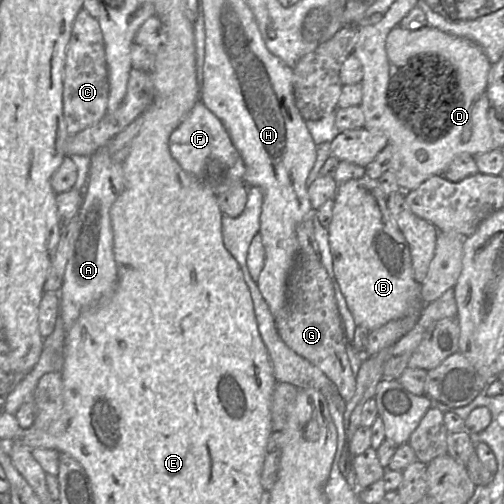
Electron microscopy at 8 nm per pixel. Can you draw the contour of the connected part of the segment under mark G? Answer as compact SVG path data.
M299 253L287 278L287 302L274 318L282 341L296 354L318 367L337 387L348 402L355 394L354 376L347 354L347 340L338 310L334 286L319 255Z

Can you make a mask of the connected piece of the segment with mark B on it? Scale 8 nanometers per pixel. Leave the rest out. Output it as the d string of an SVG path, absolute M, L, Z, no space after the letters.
M364 175L339 184L333 201L332 219L327 228L333 271L355 325L372 331L404 317L412 309L419 309L420 284L413 276L409 246L390 214L387 197L377 179Z

